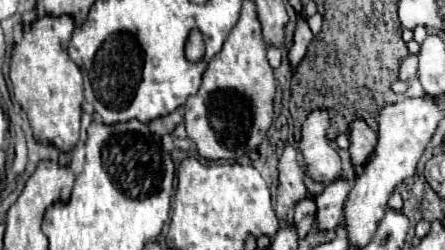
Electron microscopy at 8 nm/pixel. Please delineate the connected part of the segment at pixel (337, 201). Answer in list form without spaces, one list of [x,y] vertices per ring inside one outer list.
[[[340,177],[334,183],[330,183],[318,197],[316,197],[316,221],[320,231],[336,229],[336,225],[344,219],[344,201],[352,189],[352,181]]]

